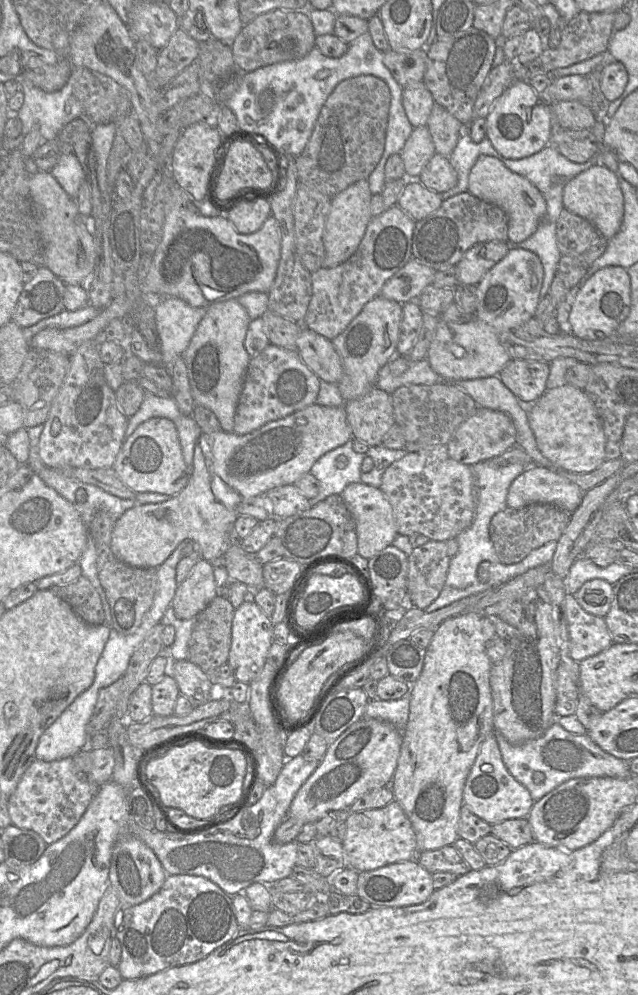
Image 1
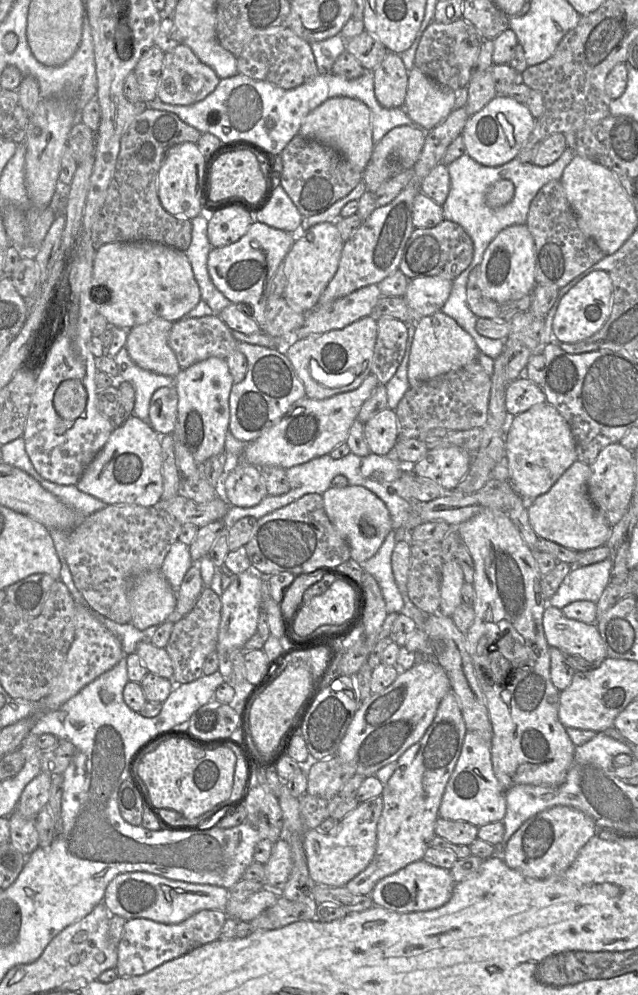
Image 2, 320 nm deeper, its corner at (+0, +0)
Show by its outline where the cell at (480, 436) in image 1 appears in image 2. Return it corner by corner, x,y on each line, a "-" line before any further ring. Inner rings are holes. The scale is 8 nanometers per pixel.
449,446
428,450
410,469
417,476
431,479
452,492
467,474
472,456
464,449

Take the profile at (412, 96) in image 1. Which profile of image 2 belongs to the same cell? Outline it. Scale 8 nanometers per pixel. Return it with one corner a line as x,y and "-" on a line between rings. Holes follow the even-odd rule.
388,52
373,70
375,97
385,108
404,108
408,70
399,54

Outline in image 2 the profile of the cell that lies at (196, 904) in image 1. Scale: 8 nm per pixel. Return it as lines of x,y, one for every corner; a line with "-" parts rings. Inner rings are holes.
201,910
178,924
165,924
146,918
127,920
121,939
117,942
118,962
115,967
119,977
140,976
150,972
165,962
178,958
190,951
218,939
227,919
225,911

